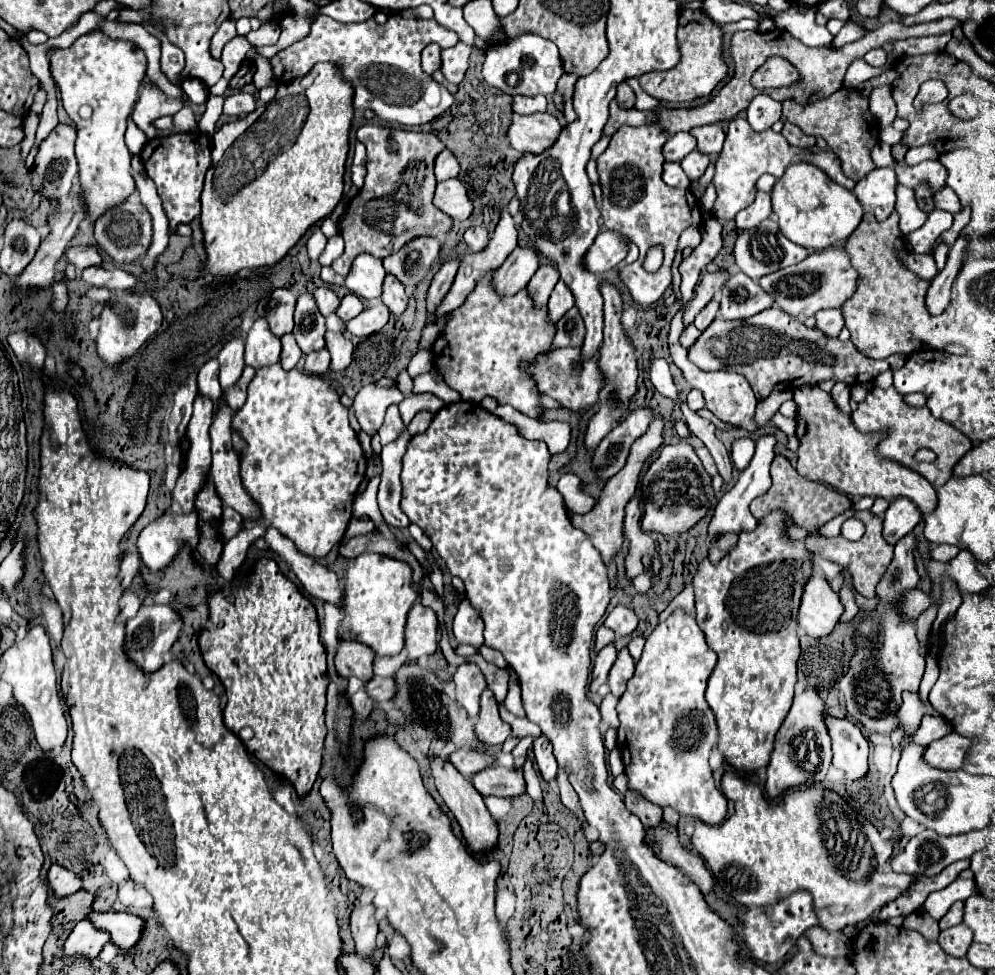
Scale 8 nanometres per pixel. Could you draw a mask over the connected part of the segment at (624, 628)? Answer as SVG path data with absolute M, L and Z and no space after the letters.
M617 605L605 619L605 627L611 627L619 637L631 635L637 629L637 615L633 613L633 609L625 607L625 605Z

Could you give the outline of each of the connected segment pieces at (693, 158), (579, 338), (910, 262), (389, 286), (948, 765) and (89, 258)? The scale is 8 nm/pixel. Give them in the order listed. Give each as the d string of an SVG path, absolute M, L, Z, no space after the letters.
M697 149L691 151L691 153L681 161L681 167L683 167L683 171L687 173L687 177L689 177L691 181L699 179L699 177L705 173L707 165L709 165L709 155L705 155L705 153L697 151Z
M571 307L559 321L557 321L557 335L555 335L555 349L557 347L577 347L583 343L583 317L579 309Z
M905 253L905 255L899 255L899 261L901 261L901 265L905 265L909 271L919 275L921 279L933 279L937 275L937 267L935 267L933 255Z
M387 275L385 277L385 285L383 285L383 295L381 295L383 303L389 307L389 311L393 315L401 315L407 307L407 293L405 293L405 287L403 283L397 279L397 277L391 277Z
M953 731L927 747L925 761L937 769L961 769L971 745L973 739L961 737L959 733Z
M71 247L67 249L67 259L79 269L87 269L87 267L103 263L103 257L97 247Z

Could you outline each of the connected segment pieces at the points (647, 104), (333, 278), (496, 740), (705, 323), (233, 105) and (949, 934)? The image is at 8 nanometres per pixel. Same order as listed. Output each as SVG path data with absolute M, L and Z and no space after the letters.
M627 79L627 83L633 87L633 91L635 91L635 95L637 95L635 109L639 109L639 111L653 111L653 113L655 113L655 111L661 107L661 99L655 99L655 97L647 95L647 93L641 89L641 85L639 85L637 79Z
M323 267L321 269L321 279L327 283L327 285L343 285L345 279L341 275L337 275L331 267Z
M485 689L480 698L479 719L475 723L475 735L487 747L501 745L511 735L511 727L503 723L503 719L499 717L497 701L493 697L493 691L489 689Z
M715 297L697 317L695 317L695 327L697 329L707 329L709 325L711 325L711 321L715 319L715 315L717 315L717 311L719 311L719 297Z
M233 93L229 97L225 97L225 115L231 117L243 117L247 113L251 113L255 109L255 99L249 93Z
M955 925L947 931L941 931L939 933L939 945L953 957L965 957L967 955L967 949L971 947L971 941L973 941L973 933L971 929L967 929L967 925Z

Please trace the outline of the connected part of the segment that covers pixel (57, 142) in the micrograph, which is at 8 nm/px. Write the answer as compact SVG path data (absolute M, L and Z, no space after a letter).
M57 125L41 143L33 167L33 185L51 201L65 197L77 177L77 159L73 153L75 127Z

